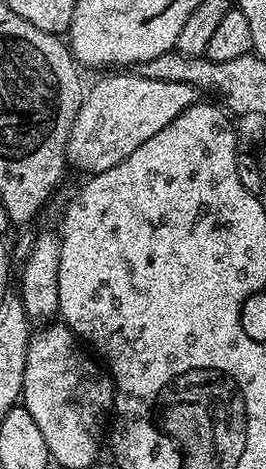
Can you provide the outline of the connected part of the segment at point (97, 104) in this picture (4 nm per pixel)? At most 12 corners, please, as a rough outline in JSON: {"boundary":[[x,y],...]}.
{"boundary":[[108,73],[87,88],[68,163],[99,173],[196,106],[185,83]]}

